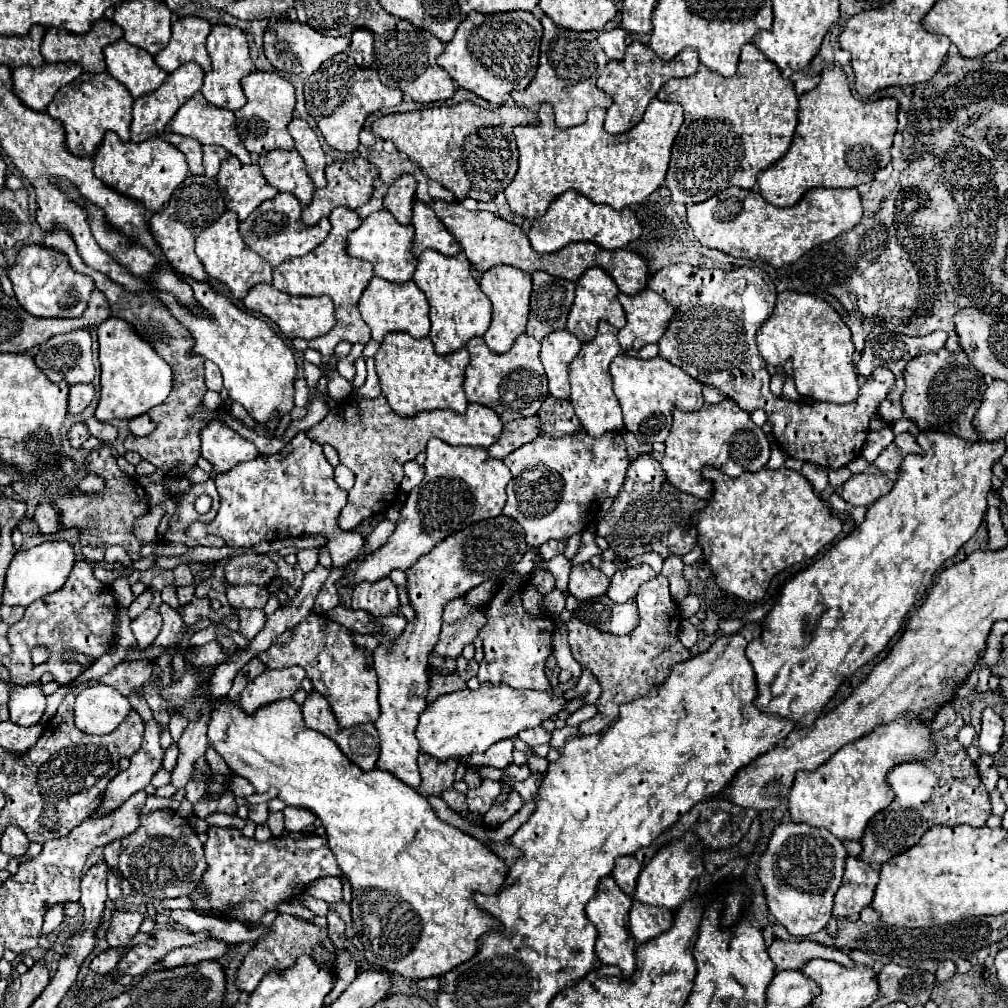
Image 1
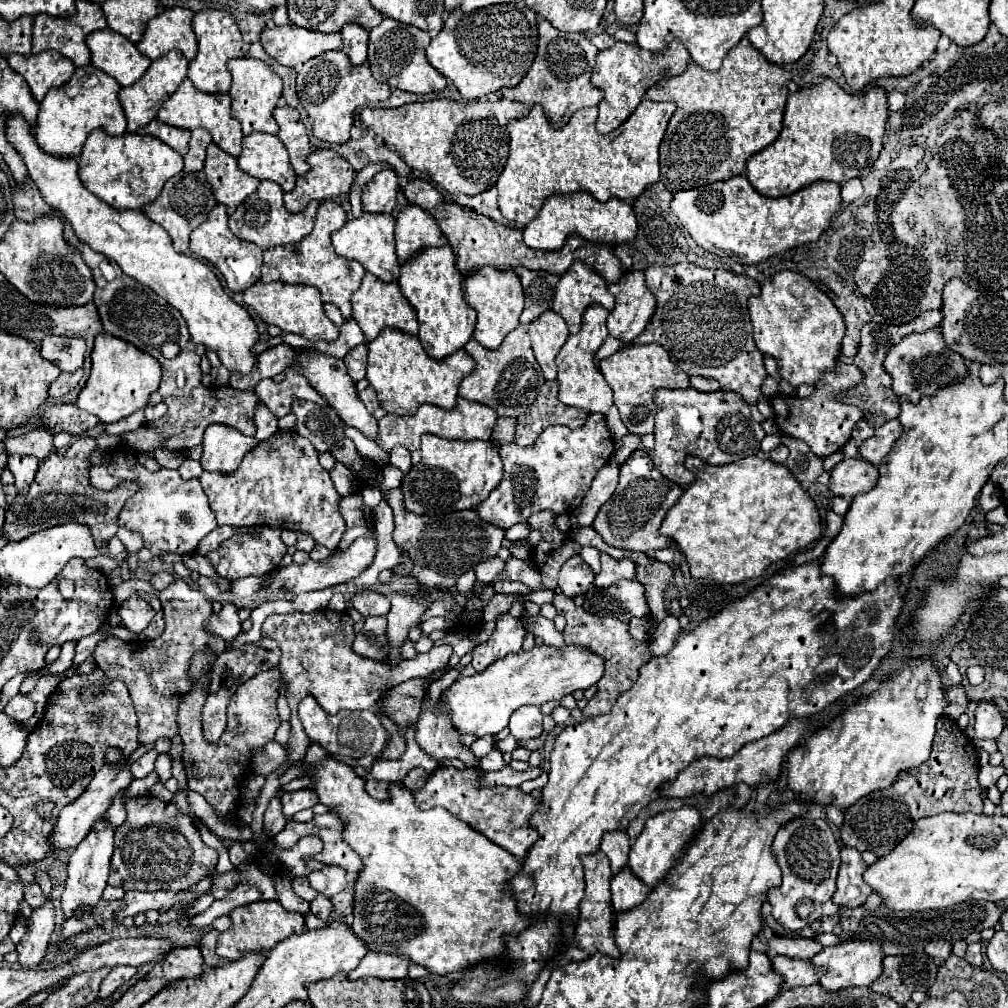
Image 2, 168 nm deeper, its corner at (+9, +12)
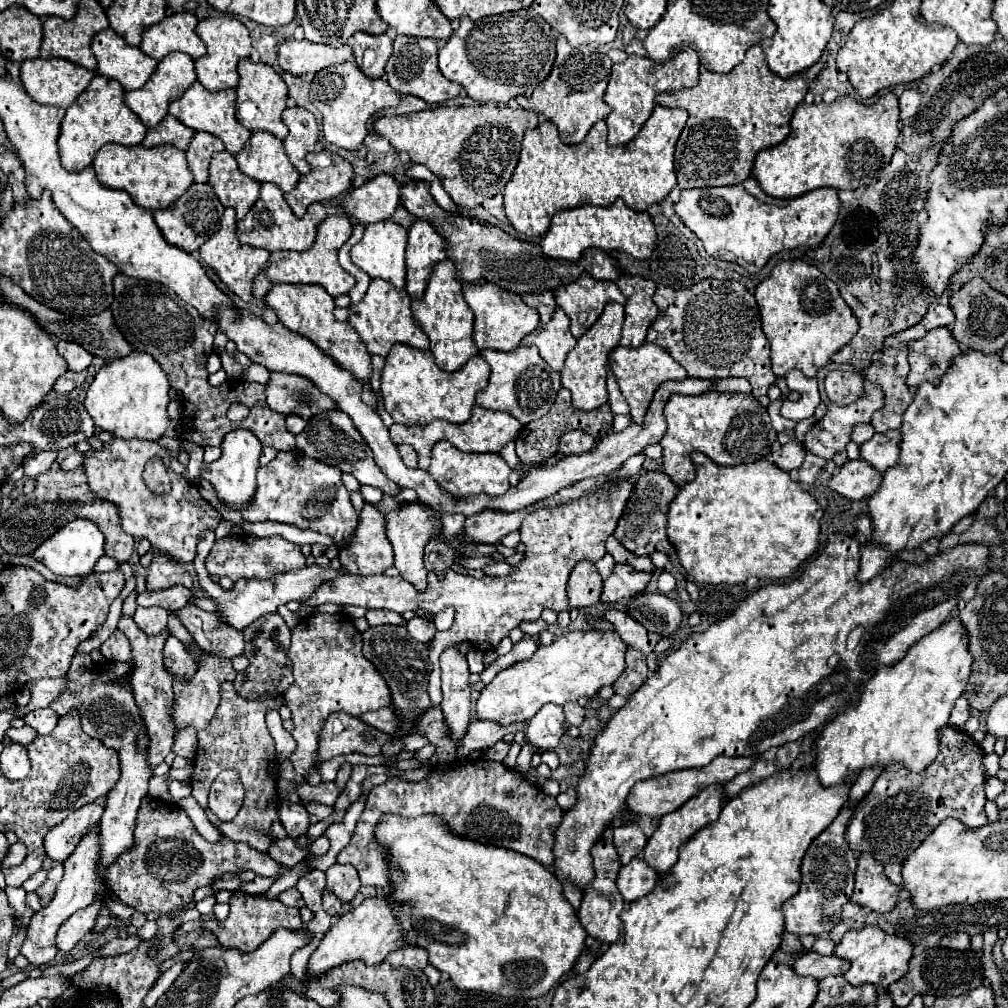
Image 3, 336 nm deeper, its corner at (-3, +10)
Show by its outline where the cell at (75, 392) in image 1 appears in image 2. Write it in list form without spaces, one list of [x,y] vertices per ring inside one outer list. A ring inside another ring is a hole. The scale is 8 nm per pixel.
[[[79,368],[77,372],[73,372],[73,374],[61,372],[61,374],[57,376],[57,380],[49,386],[49,396],[51,396],[51,398],[61,398],[61,396],[69,394],[71,390],[75,390],[75,386],[77,386],[79,380],[81,380],[81,376],[83,376],[83,370],[81,370],[81,368]]]

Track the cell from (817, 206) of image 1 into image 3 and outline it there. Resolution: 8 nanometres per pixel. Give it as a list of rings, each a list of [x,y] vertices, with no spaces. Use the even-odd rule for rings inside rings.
[[[747,178],[741,184],[735,186],[723,186],[723,188],[691,188],[681,190],[681,198],[675,204],[675,214],[681,218],[681,222],[703,242],[705,252],[717,260],[735,262],[747,272],[759,272],[767,260],[781,252],[791,250],[797,246],[809,246],[815,248],[823,242],[823,238],[829,234],[831,226],[837,222],[839,212],[839,198],[835,188],[817,188],[803,196],[797,196],[793,200],[775,200],[773,196],[765,194],[755,178]]]

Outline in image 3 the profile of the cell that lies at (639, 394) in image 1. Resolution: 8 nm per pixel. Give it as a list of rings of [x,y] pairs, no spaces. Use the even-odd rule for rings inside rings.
[[[641,344],[639,348],[623,348],[623,346],[617,346],[609,358],[613,358],[613,364],[611,364],[611,370],[613,370],[613,376],[621,388],[621,394],[625,396],[629,408],[631,408],[631,416],[633,416],[633,422],[635,424],[641,424],[643,418],[645,418],[645,412],[651,404],[651,398],[655,394],[655,390],[659,388],[659,384],[663,384],[665,380],[683,380],[687,376],[687,372],[665,352],[665,350],[659,350],[659,346],[655,344]]]

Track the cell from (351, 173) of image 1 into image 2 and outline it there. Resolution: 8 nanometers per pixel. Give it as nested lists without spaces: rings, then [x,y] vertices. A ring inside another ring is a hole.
[[[313,150],[307,162],[311,170],[299,176],[295,188],[285,194],[285,208],[289,212],[303,212],[311,200],[339,198],[353,184],[353,166],[333,150]]]

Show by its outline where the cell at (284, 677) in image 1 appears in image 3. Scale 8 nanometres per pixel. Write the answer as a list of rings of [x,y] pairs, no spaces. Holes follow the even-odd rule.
[[[224,682],[221,685],[221,704],[211,720],[211,724],[197,734],[199,748],[197,748],[197,760],[195,760],[195,772],[191,776],[191,790],[197,804],[207,812],[209,822],[219,828],[219,818],[209,810],[207,806],[207,794],[223,770],[237,770],[241,776],[241,782],[245,786],[245,802],[239,814],[231,822],[221,822],[223,836],[235,840],[235,842],[247,842],[257,852],[267,852],[271,846],[271,824],[277,820],[277,754],[275,754],[275,742],[265,726],[265,712],[269,708],[279,710],[283,706],[281,698],[271,700],[245,700],[236,692],[232,682]]]

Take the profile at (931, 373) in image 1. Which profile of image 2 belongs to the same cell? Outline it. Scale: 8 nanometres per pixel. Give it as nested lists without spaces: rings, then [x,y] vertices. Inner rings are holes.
[[[929,330],[925,334],[911,334],[905,336],[899,344],[895,344],[891,348],[891,352],[885,358],[885,370],[891,374],[893,378],[893,392],[901,398],[901,400],[909,400],[909,402],[919,402],[923,396],[933,396],[937,394],[937,390],[951,386],[955,382],[961,382],[963,378],[969,376],[965,358],[959,356],[957,352],[953,352],[941,332],[937,330]]]

